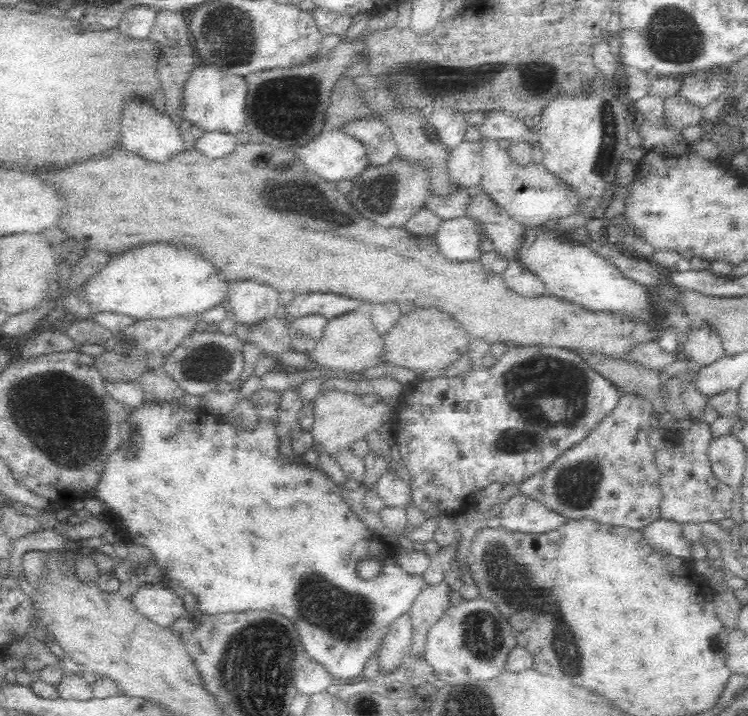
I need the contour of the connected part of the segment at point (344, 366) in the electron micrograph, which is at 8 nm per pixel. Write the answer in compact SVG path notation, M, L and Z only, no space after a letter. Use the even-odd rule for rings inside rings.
M354 310L342 316L329 319L322 338L310 352L310 358L323 368L338 372L364 372L381 365L385 356L383 334L374 327L367 310Z

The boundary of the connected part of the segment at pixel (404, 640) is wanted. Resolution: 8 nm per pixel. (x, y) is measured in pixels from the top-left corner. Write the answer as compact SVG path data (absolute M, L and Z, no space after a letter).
M410 611L400 613L388 625L386 640L381 644L379 652L379 668L387 671L398 666L400 659L412 647L414 627Z

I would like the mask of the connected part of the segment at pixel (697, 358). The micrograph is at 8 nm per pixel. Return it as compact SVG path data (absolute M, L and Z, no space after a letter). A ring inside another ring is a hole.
M710 326L692 328L678 354L683 359L692 360L701 369L727 355L721 338Z

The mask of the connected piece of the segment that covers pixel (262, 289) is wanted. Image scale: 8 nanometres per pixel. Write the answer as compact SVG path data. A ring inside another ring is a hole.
M234 280L228 284L226 297L235 324L248 324L275 316L279 292L256 280Z

